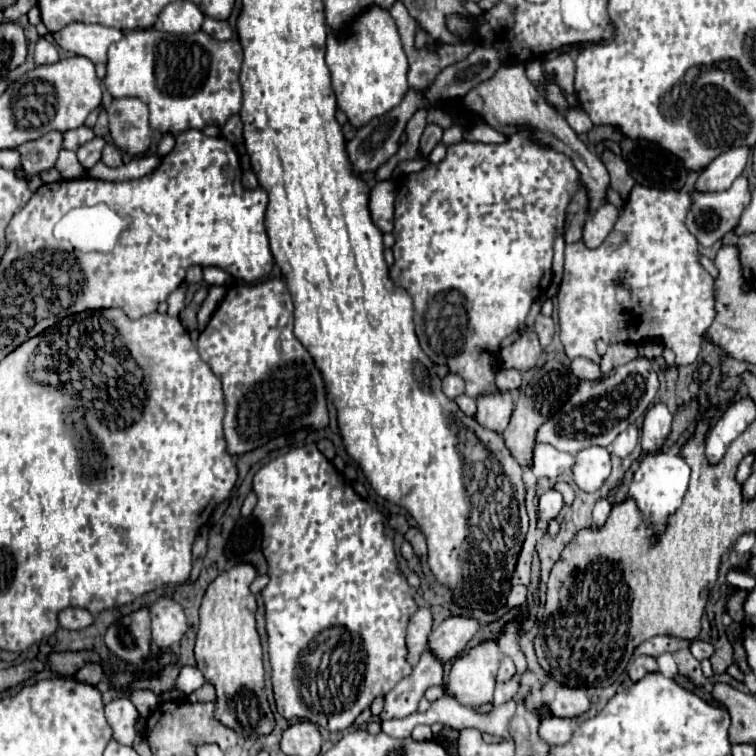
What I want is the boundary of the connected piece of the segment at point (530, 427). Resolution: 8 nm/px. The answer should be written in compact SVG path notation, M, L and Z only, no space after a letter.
M550 359L544 365L538 365L534 369L532 379L520 387L520 397L518 403L514 407L514 413L510 417L510 425L506 427L506 431L502 433L506 447L512 451L512 455L522 463L528 465L532 459L532 449L534 449L534 435L538 431L538 427L542 423L546 423L550 419L550 415L554 415L576 391L580 379L576 379L576 375L572 375L572 369L566 367L562 361L558 359Z

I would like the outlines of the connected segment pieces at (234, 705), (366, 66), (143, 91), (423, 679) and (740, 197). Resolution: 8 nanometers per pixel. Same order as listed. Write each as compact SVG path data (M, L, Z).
M236 563L228 571L222 571L206 589L200 605L200 629L196 637L196 661L202 675L216 687L216 719L226 727L232 727L238 735L268 735L274 727L274 715L268 707L264 693L264 669L262 669L262 645L256 631L256 597L250 591L250 583L256 579L256 567L252 563Z
M370 5L356 15L346 25L342 35L332 29L328 31L326 63L332 73L332 87L338 107L348 115L354 127L362 127L370 119L396 107L408 91L408 61L396 31L396 23L392 15L378 5Z
M138 29L138 31L128 31L122 35L120 41L112 43L112 47L108 49L108 61L106 61L106 77L104 77L104 85L110 91L112 97L138 97L142 99L148 107L150 107L150 127L160 131L160 133L172 133L178 135L186 129L204 129L208 125L218 125L224 127L226 119L234 113L240 111L240 103L242 103L242 89L238 83L238 75L240 75L240 67L242 67L242 47L238 43L238 39L228 39L228 41L218 41L212 39L208 33L204 31L196 31L190 35L172 35L172 33L164 33L164 31L156 31L156 29Z
M426 649L414 667L414 671L404 677L386 697L380 719L396 719L416 713L418 701L424 697L424 691L432 685L442 685L444 677L444 663Z
M738 177L730 189L726 191L718 191L718 193L710 193L710 191L692 191L690 193L692 199L692 207L688 209L686 215L686 227L688 231L696 237L696 241L704 247L712 247L716 241L720 241L728 231L732 231L736 227L736 223L740 221L740 215L744 211L744 207L748 207L748 199L750 199L750 191L748 191L748 179L746 177Z

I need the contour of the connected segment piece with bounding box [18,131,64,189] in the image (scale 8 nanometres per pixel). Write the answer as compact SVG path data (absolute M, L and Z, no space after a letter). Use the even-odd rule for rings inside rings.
M50 131L48 135L40 137L38 141L30 141L30 143L24 143L22 147L18 147L18 151L22 155L22 169L28 175L30 189L38 189L42 185L40 173L54 167L58 153L62 149L62 141L64 141L62 131Z

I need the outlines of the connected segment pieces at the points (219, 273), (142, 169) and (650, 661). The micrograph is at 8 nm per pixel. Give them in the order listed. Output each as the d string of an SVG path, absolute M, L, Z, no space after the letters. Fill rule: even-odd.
M205 267L203 269L203 275L206 275L205 280L210 286L222 286L225 285L227 280L230 278L229 273L218 268L218 267Z
M142 155L134 157L132 161L120 165L120 167L108 167L102 161L98 161L88 175L94 179L106 179L106 181L126 181L126 179L138 179L148 173L152 173L158 167L160 159L154 155Z
M642 655L642 657L638 657L638 659L634 659L634 661L630 663L628 675L630 675L632 681L638 681L638 679L642 679L646 673L656 671L656 669L658 669L656 659L654 659L654 657L648 657L648 655Z

